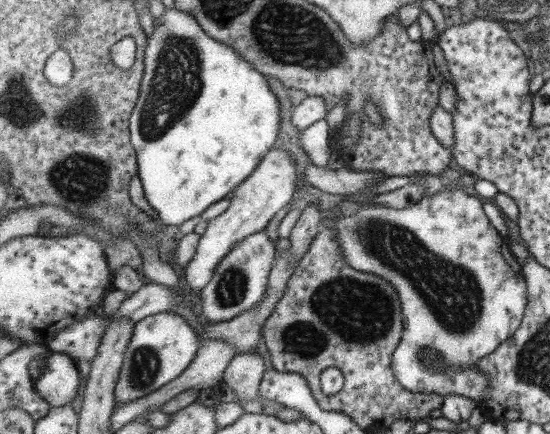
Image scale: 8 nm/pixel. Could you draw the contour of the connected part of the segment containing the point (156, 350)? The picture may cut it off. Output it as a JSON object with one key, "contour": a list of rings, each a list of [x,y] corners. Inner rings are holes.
{"contour":[[[164,312],[145,317],[134,327],[134,336],[126,352],[126,360],[116,384],[117,405],[146,397],[158,392],[170,382],[177,380],[193,364],[201,349],[200,337],[184,317]]]}

